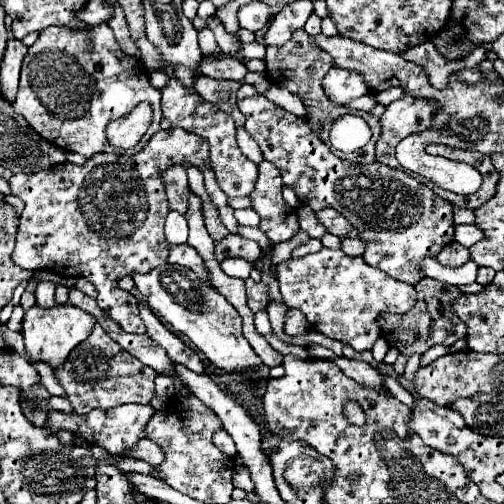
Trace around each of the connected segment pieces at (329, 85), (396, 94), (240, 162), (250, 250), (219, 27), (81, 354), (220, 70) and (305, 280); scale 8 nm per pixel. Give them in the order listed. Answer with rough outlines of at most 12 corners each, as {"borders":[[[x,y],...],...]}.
{"borders":[[[333,66],[323,78],[323,90],[337,104],[363,94],[361,74]],[[391,88],[377,94],[379,104],[391,104],[403,96],[403,90]],[[173,70],[163,118],[209,142],[217,184],[249,196],[257,166],[235,140],[233,118],[189,94]],[[237,234],[215,242],[215,258],[255,262],[259,244]],[[207,18],[223,54],[235,54],[241,42],[225,32],[217,18]],[[95,324],[55,370],[77,414],[149,404],[155,370]],[[229,56],[203,60],[199,74],[217,80],[241,82],[243,62]],[[321,248],[277,264],[281,296],[311,328],[371,350],[381,312],[411,284]]]}

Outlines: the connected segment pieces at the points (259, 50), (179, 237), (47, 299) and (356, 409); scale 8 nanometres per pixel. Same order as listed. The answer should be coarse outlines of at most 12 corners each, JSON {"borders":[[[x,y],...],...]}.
{"borders":[[[257,42],[242,45],[237,57],[265,61],[265,46]],[[170,210],[165,237],[171,244],[187,242],[186,218]],[[39,282],[35,296],[39,306],[55,304],[55,284]],[[345,402],[343,414],[355,426],[365,422],[357,402]]]}

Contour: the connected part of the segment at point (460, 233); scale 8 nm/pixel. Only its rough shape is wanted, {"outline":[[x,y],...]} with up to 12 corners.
{"outline":[[455,226],[455,242],[465,248],[483,240],[477,226]]}

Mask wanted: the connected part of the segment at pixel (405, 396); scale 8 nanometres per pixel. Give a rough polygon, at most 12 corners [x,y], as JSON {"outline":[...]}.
{"outline":[[383,376],[383,384],[397,400],[413,406],[411,396],[393,376]]}

